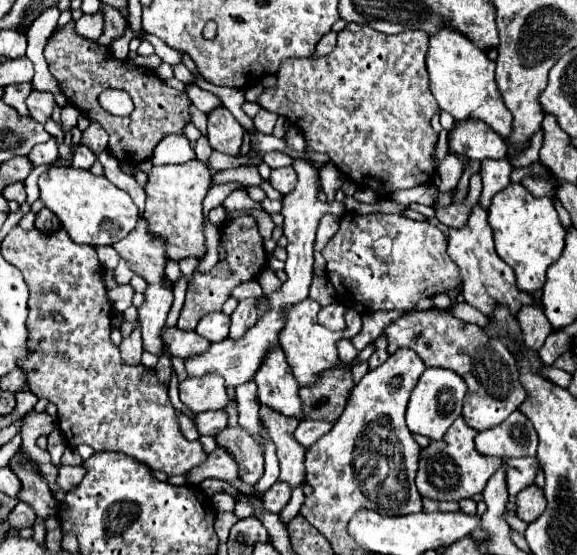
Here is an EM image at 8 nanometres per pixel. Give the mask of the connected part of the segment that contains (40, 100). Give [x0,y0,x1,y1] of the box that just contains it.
[27,91,57,123]

